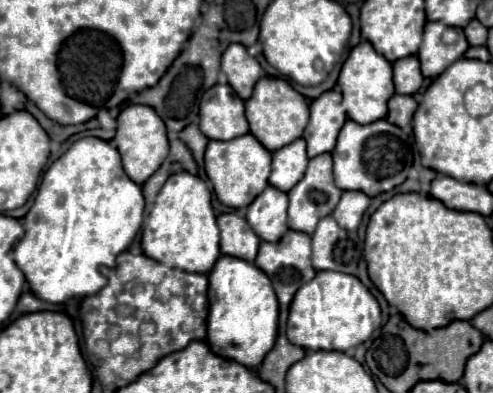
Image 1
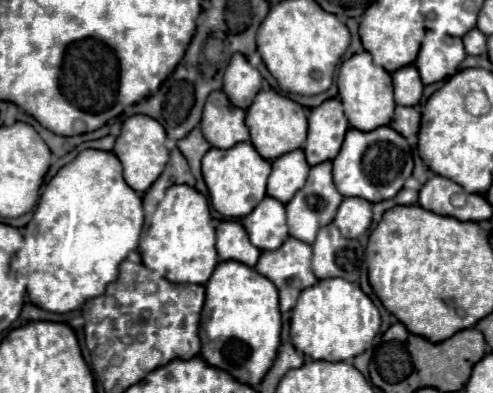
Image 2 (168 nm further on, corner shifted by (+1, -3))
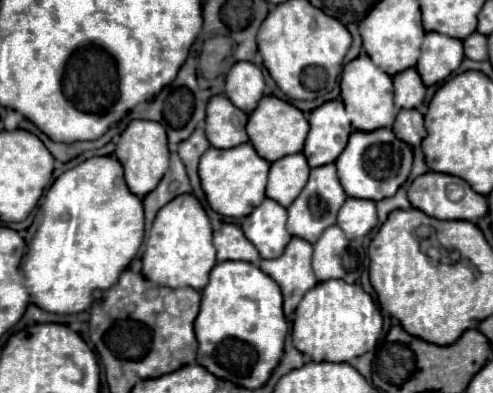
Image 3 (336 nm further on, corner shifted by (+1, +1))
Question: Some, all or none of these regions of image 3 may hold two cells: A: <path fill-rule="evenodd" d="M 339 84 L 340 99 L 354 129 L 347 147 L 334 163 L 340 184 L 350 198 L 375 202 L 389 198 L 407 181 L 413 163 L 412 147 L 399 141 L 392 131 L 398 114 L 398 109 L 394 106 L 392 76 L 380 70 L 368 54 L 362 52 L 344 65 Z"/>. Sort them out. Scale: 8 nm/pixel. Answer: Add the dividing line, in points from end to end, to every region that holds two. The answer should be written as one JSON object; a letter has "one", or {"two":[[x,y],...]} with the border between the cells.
{"A":{"two":[[391,128],[378,127],[372,131],[354,131]]}}

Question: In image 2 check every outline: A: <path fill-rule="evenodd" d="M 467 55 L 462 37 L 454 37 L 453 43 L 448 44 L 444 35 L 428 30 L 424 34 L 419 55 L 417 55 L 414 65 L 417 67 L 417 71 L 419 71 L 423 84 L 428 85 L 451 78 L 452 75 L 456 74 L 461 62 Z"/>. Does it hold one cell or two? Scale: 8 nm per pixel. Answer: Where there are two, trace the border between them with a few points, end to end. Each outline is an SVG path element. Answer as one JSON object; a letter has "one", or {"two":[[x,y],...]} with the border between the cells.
{"A":"one"}

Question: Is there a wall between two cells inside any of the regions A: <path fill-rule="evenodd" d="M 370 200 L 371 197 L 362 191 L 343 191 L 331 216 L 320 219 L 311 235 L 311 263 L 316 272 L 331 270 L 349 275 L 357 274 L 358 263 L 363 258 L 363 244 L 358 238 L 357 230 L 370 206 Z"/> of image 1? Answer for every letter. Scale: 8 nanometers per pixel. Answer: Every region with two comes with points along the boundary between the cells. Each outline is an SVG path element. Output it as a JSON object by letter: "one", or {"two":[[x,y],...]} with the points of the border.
{"A":{"two":[[331,215],[342,227],[348,230],[356,230]]}}

